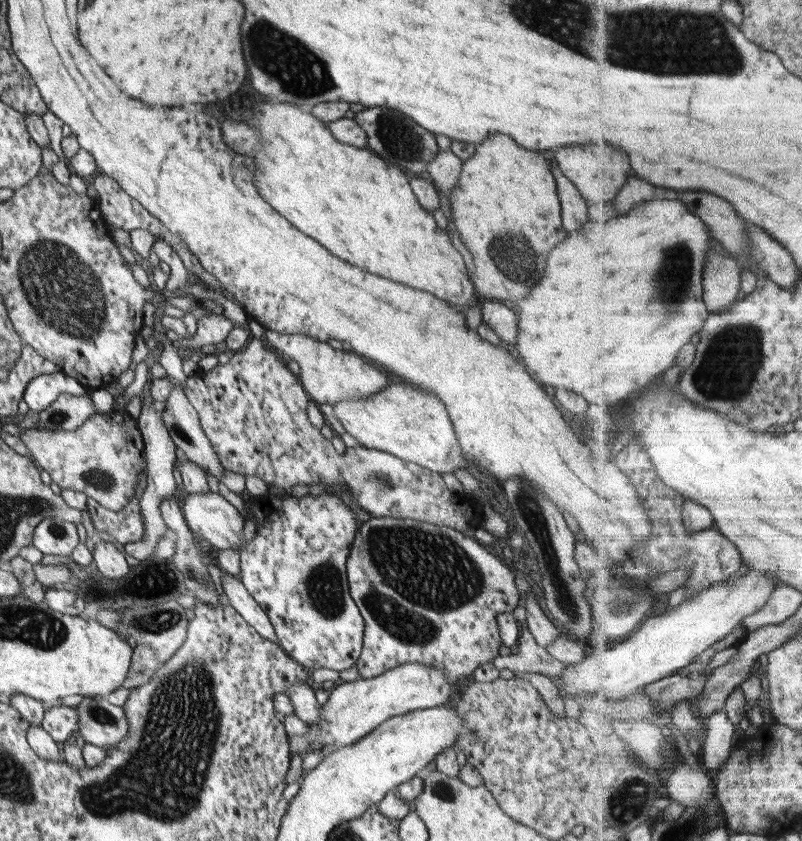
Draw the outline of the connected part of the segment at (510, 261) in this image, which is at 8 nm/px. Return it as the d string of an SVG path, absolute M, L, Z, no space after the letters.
M491 134L484 142L474 146L476 152L463 160L458 184L453 188L451 196L448 196L452 222L471 254L475 268L469 271L469 275L477 296L512 305L525 298L531 288L542 280L550 250L566 238L566 230L562 228L562 209L556 192L556 181L551 163L541 151L526 150L514 142L511 136Z

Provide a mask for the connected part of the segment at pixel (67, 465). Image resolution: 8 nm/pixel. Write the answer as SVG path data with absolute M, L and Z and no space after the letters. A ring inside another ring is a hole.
M113 411L110 414L98 413L90 416L74 431L46 431L46 429L29 424L28 428L20 431L18 437L32 453L35 465L47 471L52 481L56 482L61 489L68 488L68 490L84 492L87 498L94 499L108 510L118 512L135 496L140 471L147 473L144 440L137 426L138 421L132 419L126 412Z

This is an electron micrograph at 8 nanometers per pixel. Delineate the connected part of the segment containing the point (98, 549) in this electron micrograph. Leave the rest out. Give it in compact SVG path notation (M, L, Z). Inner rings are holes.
M101 542L100 544L89 543L89 545L93 552L96 568L106 578L120 580L132 570L132 567L126 562L125 554L118 550L114 544Z

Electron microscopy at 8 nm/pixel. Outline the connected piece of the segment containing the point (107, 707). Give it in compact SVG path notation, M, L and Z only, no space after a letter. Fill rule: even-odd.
M84 696L79 707L79 732L86 743L106 749L115 746L129 734L124 709L112 705L105 697Z

